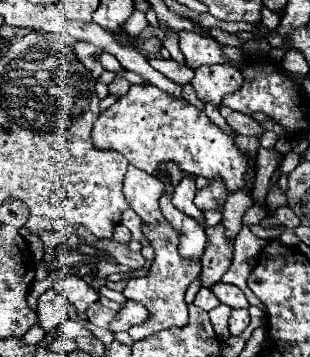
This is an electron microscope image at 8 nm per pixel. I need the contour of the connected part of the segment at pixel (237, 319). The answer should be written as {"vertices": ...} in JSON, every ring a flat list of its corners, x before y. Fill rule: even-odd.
{"vertices":[[232,309,230,313,230,321,228,321,228,329,230,329,230,335,238,337,250,323,250,315,248,315,248,309]]}

